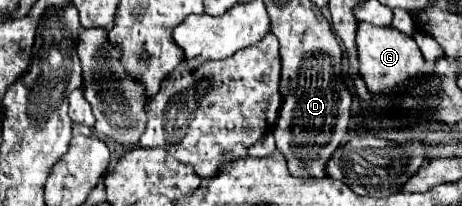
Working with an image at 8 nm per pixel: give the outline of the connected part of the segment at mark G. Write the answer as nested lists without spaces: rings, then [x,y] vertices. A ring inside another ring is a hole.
[[[357,22],[357,60],[359,76],[365,80],[369,92],[387,92],[389,88],[417,76],[425,60],[415,40],[393,26],[373,26],[369,22]]]

